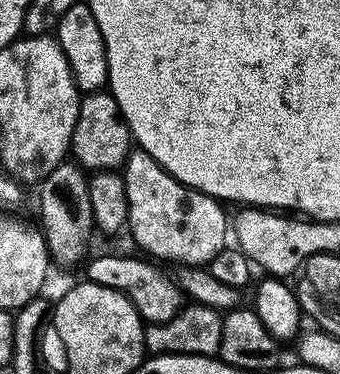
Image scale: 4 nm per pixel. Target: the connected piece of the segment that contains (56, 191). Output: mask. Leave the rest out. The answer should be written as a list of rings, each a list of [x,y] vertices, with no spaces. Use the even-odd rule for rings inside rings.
[[[63,162],[40,181],[42,193],[38,196],[38,204],[42,207],[42,225],[40,231],[46,237],[46,248],[50,252],[51,261],[58,264],[83,263],[86,252],[86,238],[95,231],[92,202],[88,202],[88,186],[90,181],[81,164]]]

